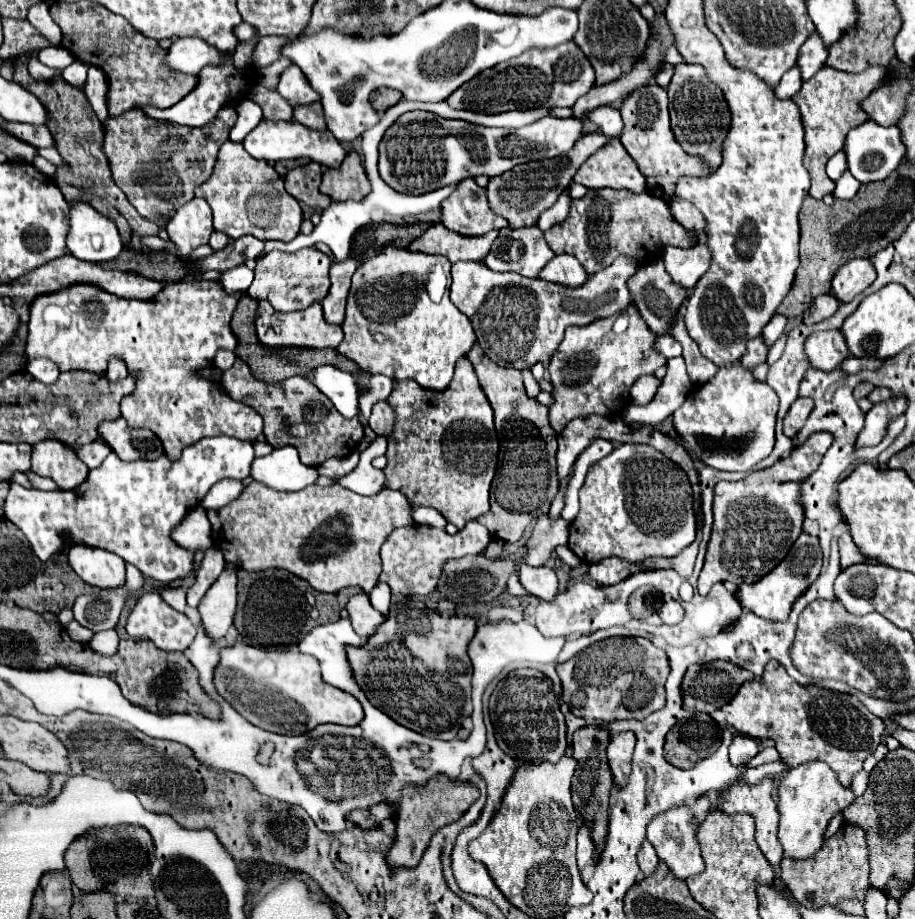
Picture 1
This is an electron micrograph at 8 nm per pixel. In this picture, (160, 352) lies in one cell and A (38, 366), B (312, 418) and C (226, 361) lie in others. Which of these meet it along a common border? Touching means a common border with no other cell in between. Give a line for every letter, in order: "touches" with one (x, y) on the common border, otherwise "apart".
A: touches (47, 359)
B: touches (244, 403)
C: touches (219, 350)

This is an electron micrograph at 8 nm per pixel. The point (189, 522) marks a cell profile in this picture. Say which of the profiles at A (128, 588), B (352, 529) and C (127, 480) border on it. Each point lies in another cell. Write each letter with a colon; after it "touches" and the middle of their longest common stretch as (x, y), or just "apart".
A: apart
B: touches (211, 527)
C: touches (178, 526)

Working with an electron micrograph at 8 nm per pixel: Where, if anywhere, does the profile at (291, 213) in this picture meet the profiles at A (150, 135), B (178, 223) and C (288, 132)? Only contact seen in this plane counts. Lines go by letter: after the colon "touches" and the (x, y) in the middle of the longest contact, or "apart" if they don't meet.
A: touches (212, 169)
B: touches (210, 208)
C: touches (252, 155)

